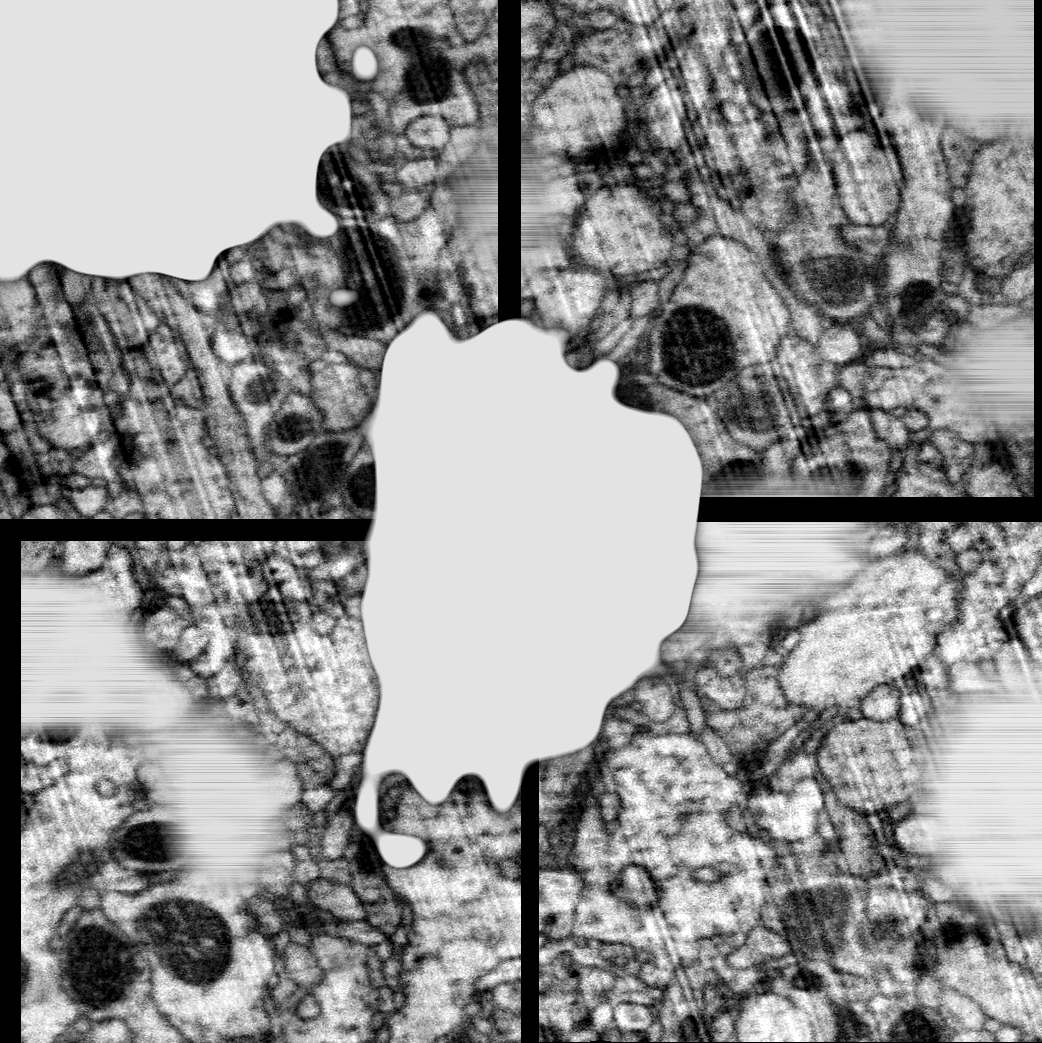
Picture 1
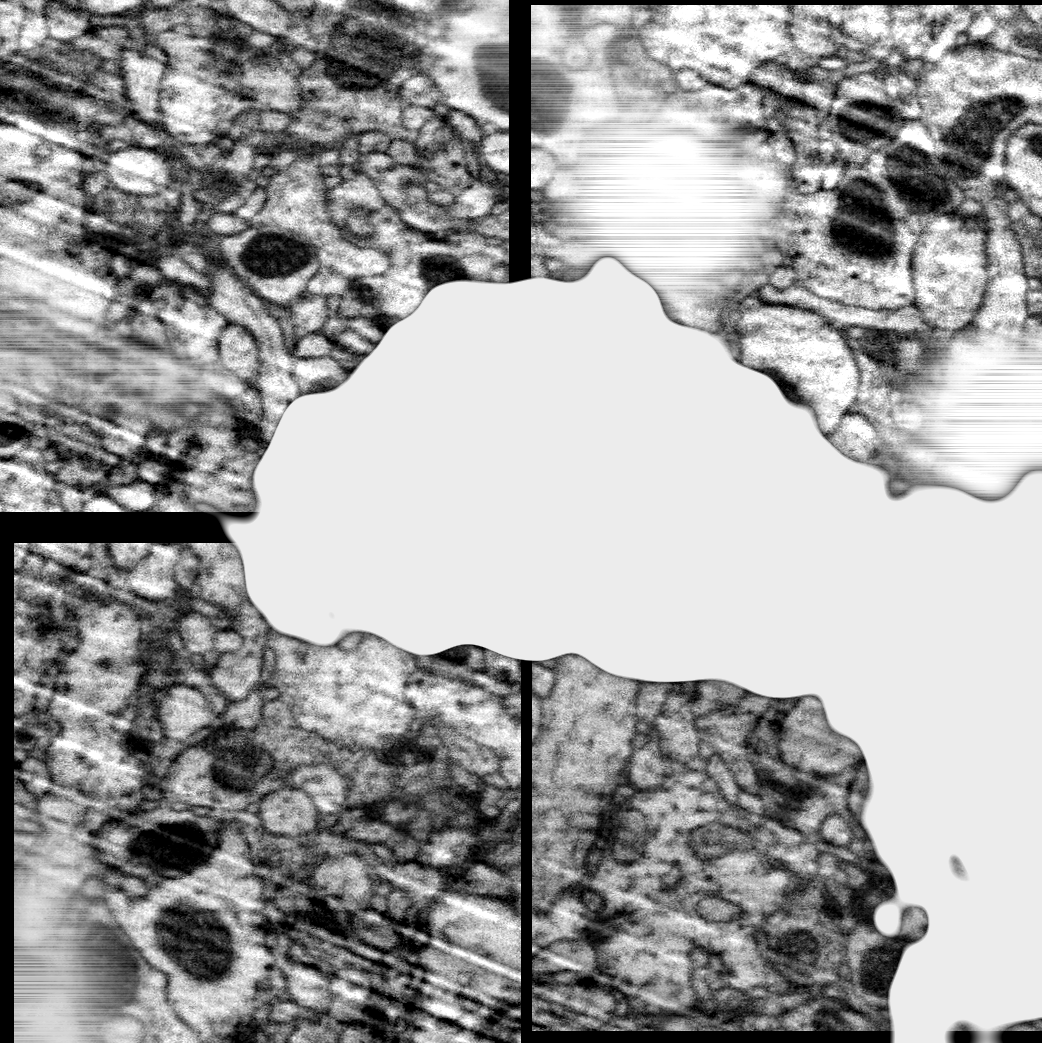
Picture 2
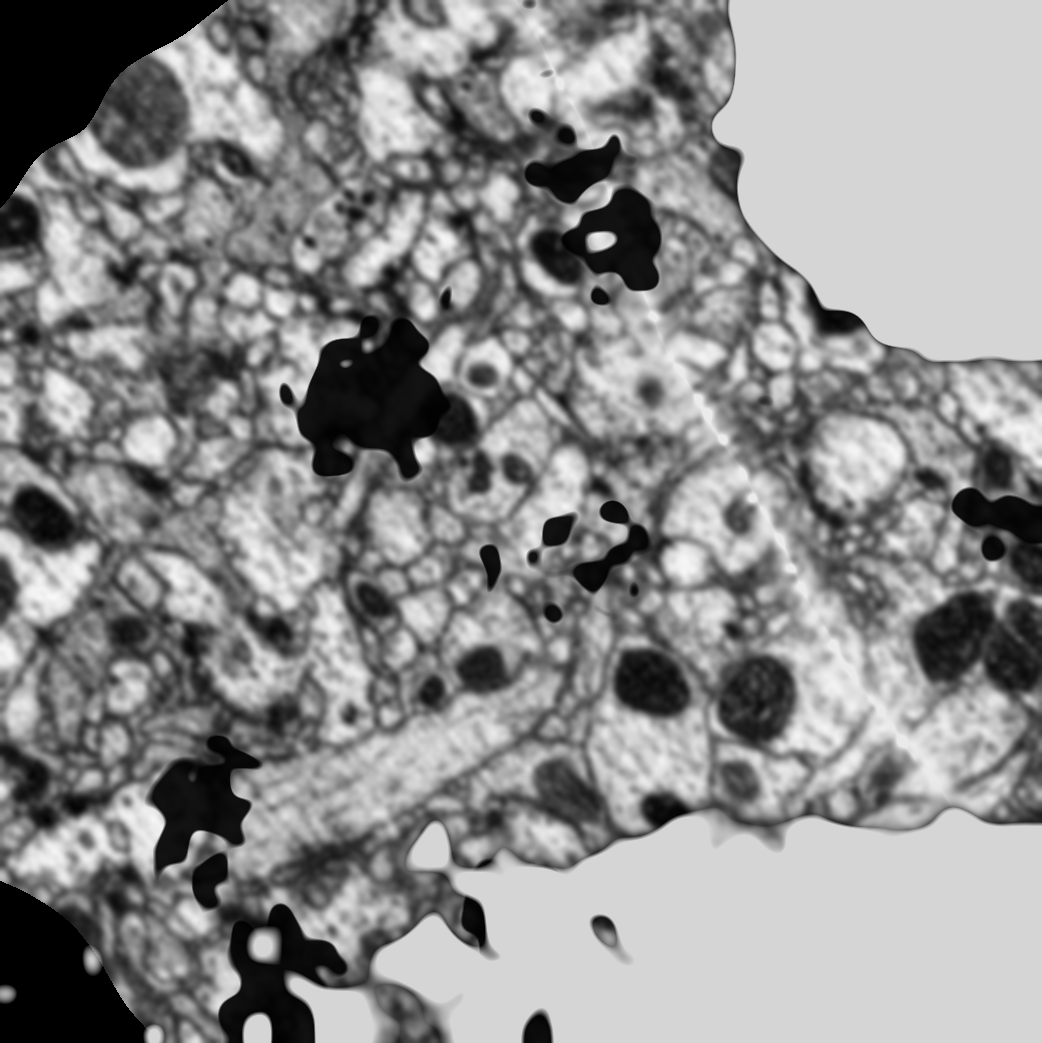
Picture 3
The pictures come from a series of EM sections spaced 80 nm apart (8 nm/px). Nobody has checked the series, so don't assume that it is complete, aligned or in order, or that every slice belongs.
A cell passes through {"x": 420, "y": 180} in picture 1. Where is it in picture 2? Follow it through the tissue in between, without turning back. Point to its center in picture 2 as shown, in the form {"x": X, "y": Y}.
{"x": 476, "y": 201}

